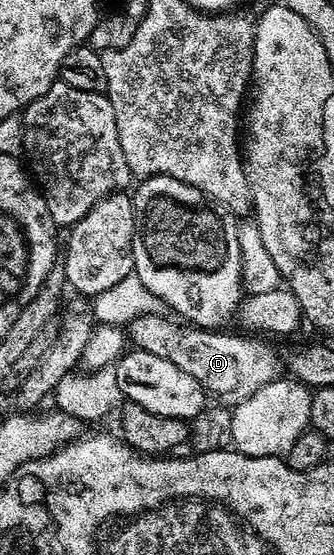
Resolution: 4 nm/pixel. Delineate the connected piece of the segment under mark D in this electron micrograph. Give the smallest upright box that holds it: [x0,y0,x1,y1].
[128,313,283,406]

